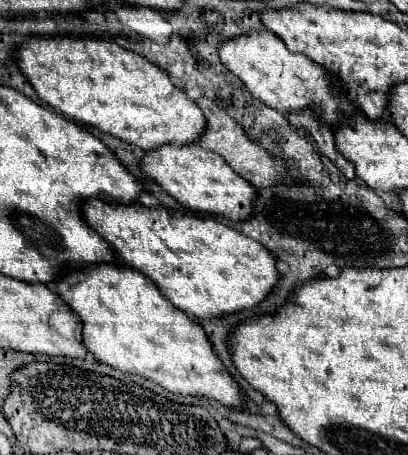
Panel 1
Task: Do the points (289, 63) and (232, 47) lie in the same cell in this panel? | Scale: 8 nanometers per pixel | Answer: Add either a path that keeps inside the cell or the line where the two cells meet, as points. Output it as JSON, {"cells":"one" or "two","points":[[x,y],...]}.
{"cells":"one","points":[[285,58],[232,53]]}

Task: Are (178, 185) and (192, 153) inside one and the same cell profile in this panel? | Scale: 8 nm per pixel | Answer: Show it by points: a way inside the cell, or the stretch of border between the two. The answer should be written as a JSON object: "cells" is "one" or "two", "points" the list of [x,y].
{"cells":"one","points":[[169,185],[169,174],[169,155]]}

